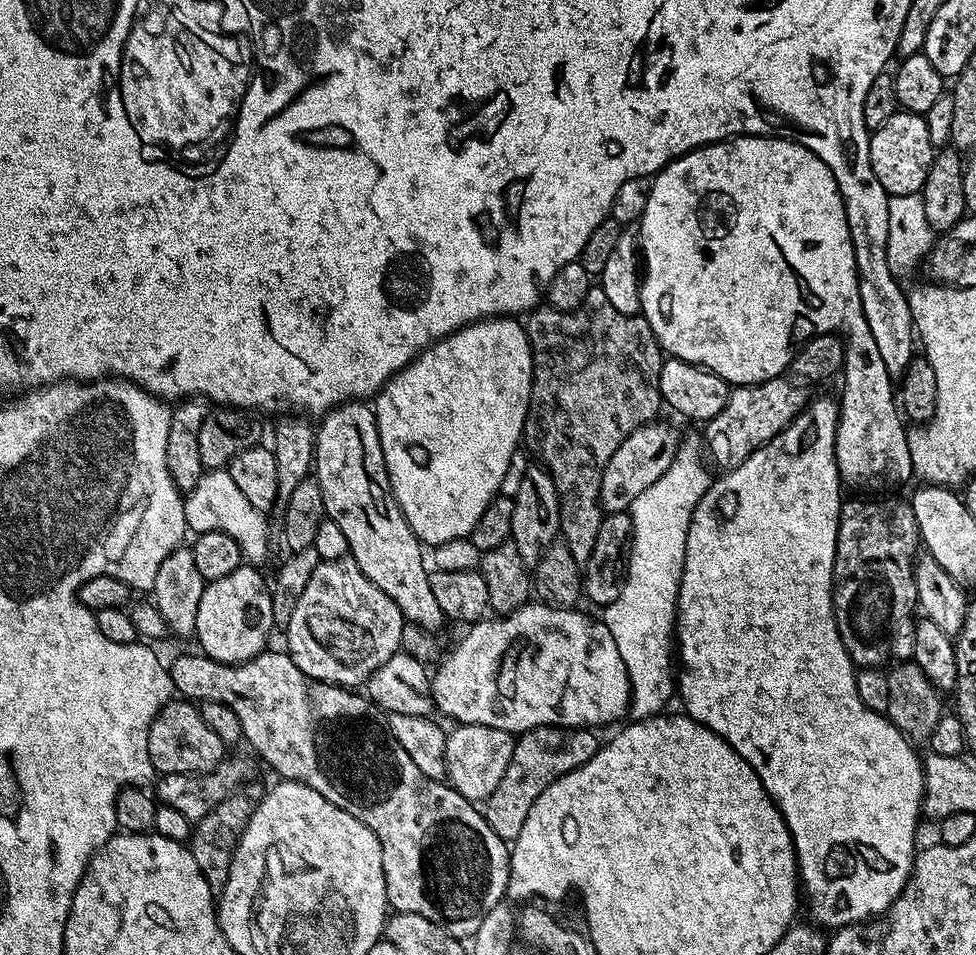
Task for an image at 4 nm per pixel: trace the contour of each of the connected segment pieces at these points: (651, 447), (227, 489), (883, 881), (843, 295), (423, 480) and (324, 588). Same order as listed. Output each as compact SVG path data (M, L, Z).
M649 422L641 428L635 428L622 442L622 446L614 450L614 458L606 462L600 487L600 506L605 513L628 512L634 498L638 498L642 490L654 486L654 482L658 482L658 478L666 474L670 462L676 457L681 437L676 436L675 430L670 425L660 423Z
M208 470L201 476L194 490L184 496L184 513L189 529L193 533L221 532L230 534L234 542L238 542L238 550L242 550L245 561L252 566L263 565L268 556L268 519L263 512L254 510L250 502L242 495L242 490L230 478L226 470Z
M835 399L832 400L816 400L805 407L804 411L800 412L791 424L779 432L770 442L766 442L758 450L754 450L746 458L746 462L742 462L736 468L727 469L720 477L713 479L709 483L706 494L702 494L702 498L698 502L698 506L692 515L692 521L688 527L686 534L686 558L684 559L684 569L682 570L682 578L680 579L680 589L676 595L676 626L674 629L675 639L678 641L678 660L684 663L684 669L679 669L678 672L678 700L684 703L683 711L697 724L704 724L710 730L714 730L721 738L730 745L741 756L746 763L754 770L754 774L758 774L758 778L762 782L762 786L766 790L766 794L776 803L776 809L782 814L782 818L786 822L786 826L792 835L792 845L796 847L796 867L798 869L798 880L802 885L802 892L808 895L808 912L813 916L811 919L815 921L821 929L824 930L839 930L845 928L847 924L859 924L865 920L873 919L884 912L894 902L894 898L898 898L898 894L904 889L904 884L908 880L908 875L912 873L912 861L916 848L916 819L921 819L922 805L924 802L924 766L922 763L921 753L916 753L913 741L896 729L888 720L887 715L883 712L875 712L866 706L862 706L862 698L858 698L858 690L856 689L856 674L857 669L854 667L852 660L846 654L846 646L842 646L842 638L836 629L836 619L834 618L834 610L832 609L832 571L834 570L834 558L836 557L836 535L838 534L838 522L840 521L840 506L842 503L842 485L840 475L838 474L838 466L836 465L836 455L834 454L834 438L836 437L836 423L840 417L840 406Z
M734 136L726 140L720 140L717 144L707 144L704 148L696 148L692 152L688 152L684 156L672 160L661 172L651 177L651 181L650 202L646 202L646 210L638 222L638 248L642 253L643 264L642 283L640 286L640 312L646 318L650 330L654 330L656 343L660 345L661 349L669 357L677 360L685 360L686 362L695 364L697 368L704 368L707 372L718 374L718 378L725 380L729 386L761 384L763 380L774 380L783 377L789 371L791 362L798 351L798 346L803 344L805 340L811 340L814 336L827 336L832 333L839 334L844 338L849 338L848 336L854 336L856 334L861 334L861 336L867 335L868 327L866 326L864 311L862 310L862 298L858 290L860 279L856 276L854 246L850 242L850 226L846 226L844 199L838 190L838 182L834 178L834 174L826 166L826 162L822 162L822 158L818 158L810 150L806 150L806 146L796 144L793 140L785 140L779 136Z
M497 316L486 320L478 320L452 332L443 340L428 345L416 359L408 363L401 372L396 372L384 383L384 387L374 397L376 413L376 429L382 442L384 465L388 471L388 481L392 487L392 496L396 505L402 510L410 530L420 539L421 545L435 546L442 542L450 542L454 538L471 537L478 518L482 518L482 510L490 506L492 499L498 495L502 478L506 478L506 466L510 466L510 458L517 452L524 434L524 419L528 413L530 390L532 389L532 347L528 341L525 325L519 319Z
M350 558L343 560L326 560L320 563L310 574L310 582L306 582L306 590L302 590L302 598L298 598L298 606L294 606L294 615L290 618L286 635L288 646L286 652L292 657L299 670L312 680L320 680L324 684L338 684L349 690L363 685L395 652L400 651L400 639L405 626L403 614L394 606L394 602Z

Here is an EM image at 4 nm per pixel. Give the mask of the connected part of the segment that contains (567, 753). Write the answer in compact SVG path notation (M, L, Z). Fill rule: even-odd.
M532 728L528 732L519 733L515 737L514 754L510 758L510 764L506 766L506 772L502 774L502 780L498 782L498 786L494 786L494 794L490 794L482 804L490 830L494 830L494 834L498 834L498 838L506 842L516 840L518 834L522 834L522 825L526 823L526 814L530 814L530 806L538 802L542 790L546 790L558 778L570 774L570 770L594 758L602 743L601 737L596 736L599 735L590 728Z

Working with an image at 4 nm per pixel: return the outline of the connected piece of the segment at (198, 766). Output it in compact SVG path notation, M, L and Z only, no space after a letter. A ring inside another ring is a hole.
M173 698L164 705L164 709L154 718L148 735L148 749L150 750L150 762L156 768L157 773L163 774L190 774L191 772L209 772L214 770L226 758L226 746L206 722L202 722L202 714L195 703L183 698Z

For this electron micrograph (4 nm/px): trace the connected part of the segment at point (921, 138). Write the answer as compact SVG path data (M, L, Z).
M897 110L882 126L878 126L869 135L870 166L888 191L889 197L902 194L917 194L923 189L926 174L932 165L934 149L930 142L930 130L919 112Z

